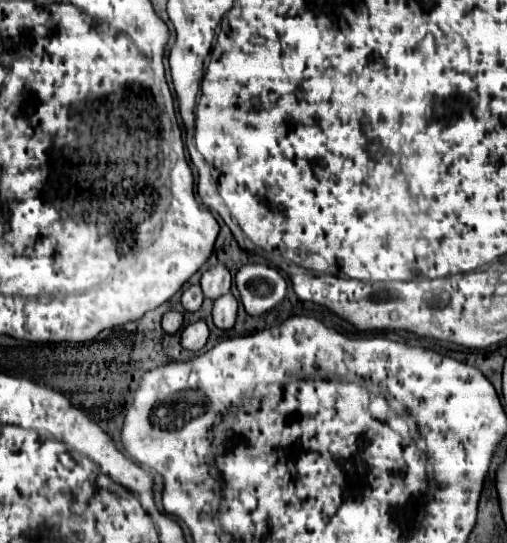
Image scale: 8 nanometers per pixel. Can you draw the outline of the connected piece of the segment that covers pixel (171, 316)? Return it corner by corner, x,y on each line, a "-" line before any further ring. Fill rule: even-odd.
168,311
164,317
162,317
162,329
170,335
174,335
176,331
180,331
182,327
182,313
178,311

